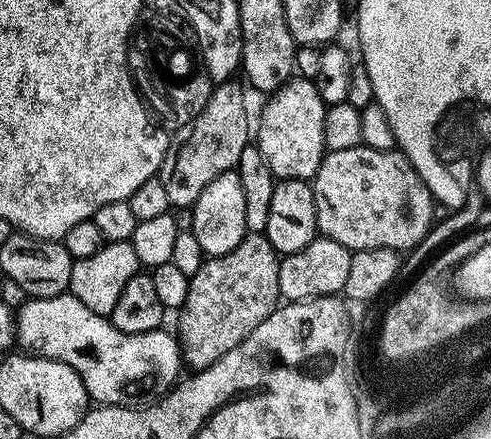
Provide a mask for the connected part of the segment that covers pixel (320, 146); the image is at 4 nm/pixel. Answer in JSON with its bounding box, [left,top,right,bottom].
[256,77,327,180]

